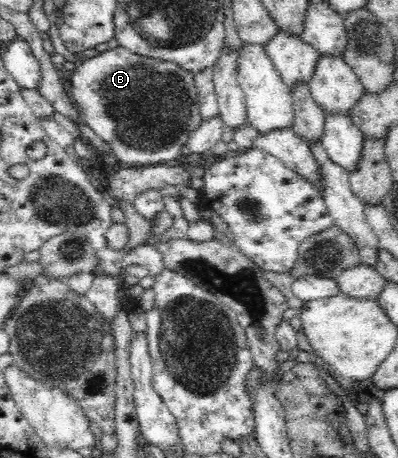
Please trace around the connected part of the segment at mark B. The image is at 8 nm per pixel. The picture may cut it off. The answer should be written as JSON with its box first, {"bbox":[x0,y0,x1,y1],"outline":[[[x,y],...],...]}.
{"bbox":[68,46,202,167],"outline":[[[118,46],[84,60],[68,81],[68,93],[79,112],[81,120],[100,136],[114,152],[114,160],[132,167],[175,163],[189,137],[200,127],[202,114],[198,100],[195,75],[186,73],[173,62],[134,54]]]}

